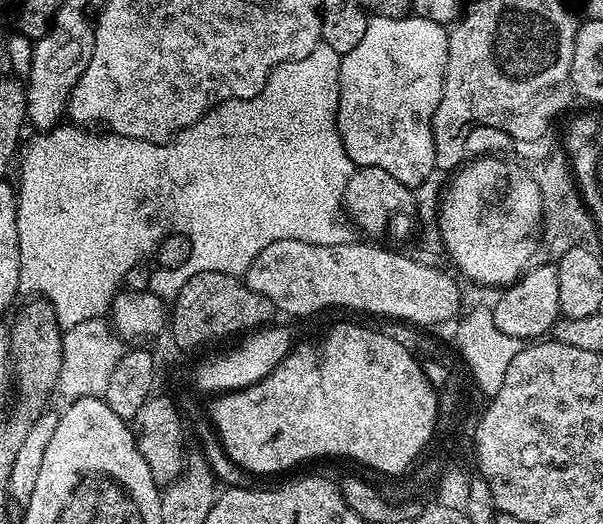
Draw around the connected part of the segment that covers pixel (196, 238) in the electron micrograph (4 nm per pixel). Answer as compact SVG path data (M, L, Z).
M318 44L314 47L314 51L310 51L310 55L306 55L306 59L294 59L287 61L272 70L268 74L268 81L262 87L262 91L253 97L246 97L243 101L224 101L220 105L214 105L208 110L204 116L198 118L196 122L190 127L186 127L175 137L163 142L157 143L155 141L143 141L142 139L134 139L133 137L123 137L117 133L110 133L107 131L89 131L84 127L72 127L76 129L64 129L65 127L56 127L51 131L40 131L32 137L23 142L22 152L18 157L18 169L20 165L20 189L18 185L18 192L16 193L16 226L18 227L18 247L20 248L20 288L28 295L35 295L37 298L43 299L48 302L51 309L56 316L57 325L63 327L65 330L74 327L75 324L83 323L86 320L92 320L95 317L103 318L109 312L112 298L117 293L121 292L122 286L125 284L125 277L127 272L130 271L135 265L141 264L145 260L144 256L151 254L156 246L169 237L172 233L182 233L188 238L192 254L188 262L188 273L198 275L202 271L218 271L219 273L234 273L237 275L247 274L250 263L254 263L254 259L262 251L266 251L266 247L270 247L270 243L278 243L278 239L298 239L306 243L314 243L315 245L347 245L353 240L352 233L354 229L351 224L343 223L340 225L340 217L342 221L342 210L344 208L344 192L346 191L346 183L350 183L350 175L354 172L354 166L350 155L346 155L344 144L340 138L340 132L336 126L336 116L338 115L338 103L340 102L340 59L342 54L334 51L334 47L326 44Z

